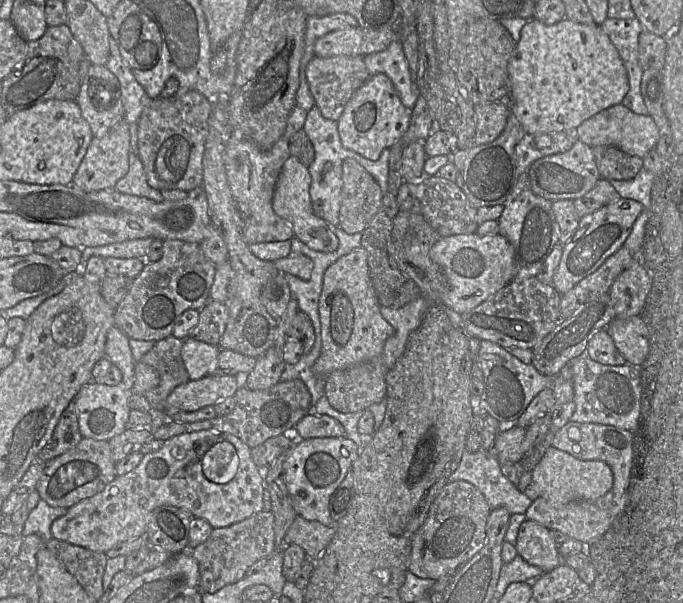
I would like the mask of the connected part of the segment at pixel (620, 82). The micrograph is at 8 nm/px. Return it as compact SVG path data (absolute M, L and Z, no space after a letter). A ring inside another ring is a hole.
M534 18L528 19L520 32L520 39L508 62L510 112L527 134L561 132L577 127L591 116L613 105L620 104L629 82L624 63L613 43L600 25L581 24L564 18L546 25Z

